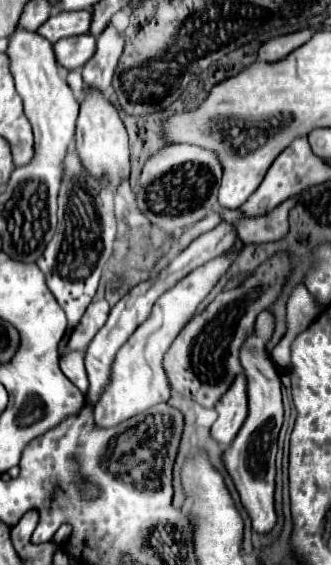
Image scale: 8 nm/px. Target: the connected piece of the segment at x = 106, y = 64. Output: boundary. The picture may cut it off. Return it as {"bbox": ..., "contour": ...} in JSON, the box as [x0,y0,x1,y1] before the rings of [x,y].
{"bbox":[82,24,124,92],"contour":[[[108,24],[96,40],[94,56],[82,66],[84,84],[106,92],[112,84],[112,74],[122,54],[122,48],[124,48],[122,34],[112,24]]]}

